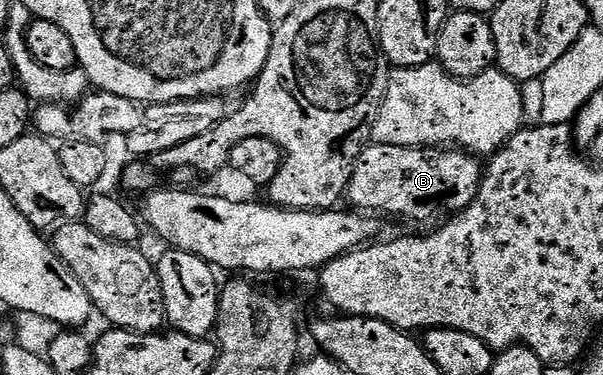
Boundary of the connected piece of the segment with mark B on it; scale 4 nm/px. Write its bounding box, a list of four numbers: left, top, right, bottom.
[347,142,483,219]

